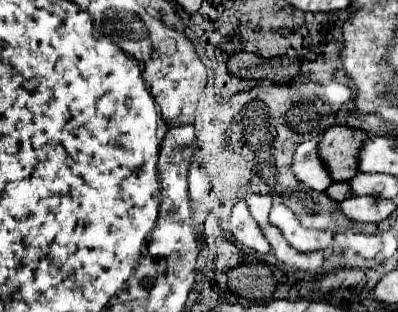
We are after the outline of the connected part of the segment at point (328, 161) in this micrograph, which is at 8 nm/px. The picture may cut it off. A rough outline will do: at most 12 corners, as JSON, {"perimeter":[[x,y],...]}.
{"perimeter":[[349,126],[329,128],[319,156],[335,182],[351,180],[359,150],[371,136]]}

